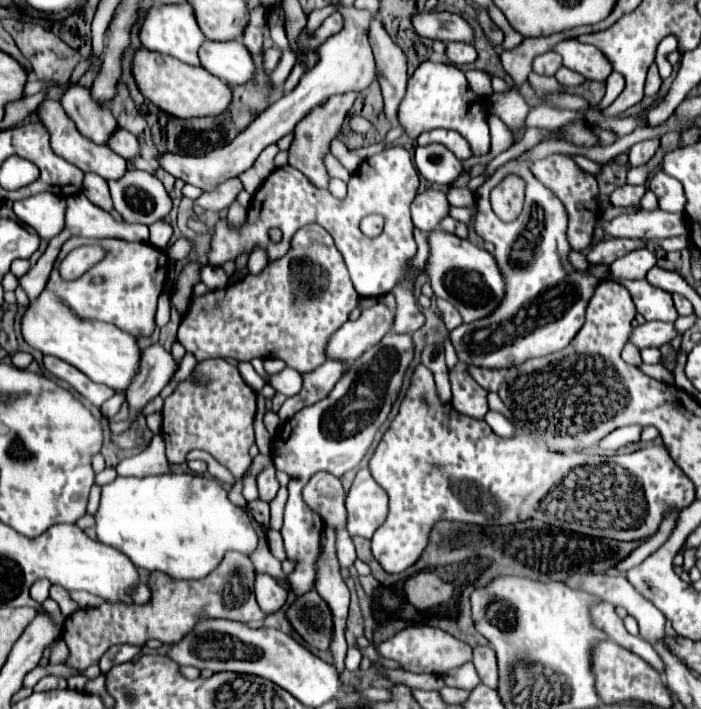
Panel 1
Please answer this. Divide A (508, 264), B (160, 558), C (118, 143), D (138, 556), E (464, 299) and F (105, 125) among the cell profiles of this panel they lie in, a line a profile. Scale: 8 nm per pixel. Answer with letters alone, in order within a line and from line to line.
A
B D
C
E
F

